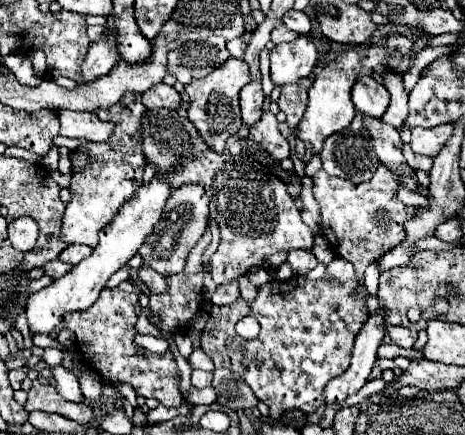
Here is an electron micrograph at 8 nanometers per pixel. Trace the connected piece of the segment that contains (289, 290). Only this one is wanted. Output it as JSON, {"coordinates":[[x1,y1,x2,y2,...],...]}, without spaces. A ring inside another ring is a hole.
{"coordinates":[[340,257,326,267,326,279,308,281,304,277,294,277,286,283,266,283,258,287,254,303,246,303,240,297,228,307,214,305,200,347,216,367,238,373,254,395,268,405,272,419,280,419,288,409,314,413,324,405,322,391,326,383,350,367,354,335,358,335,362,323,368,319,366,303,352,297,354,289,354,267],[244,315,252,315,260,323,260,335,256,339,242,339,236,335,234,325]]}

